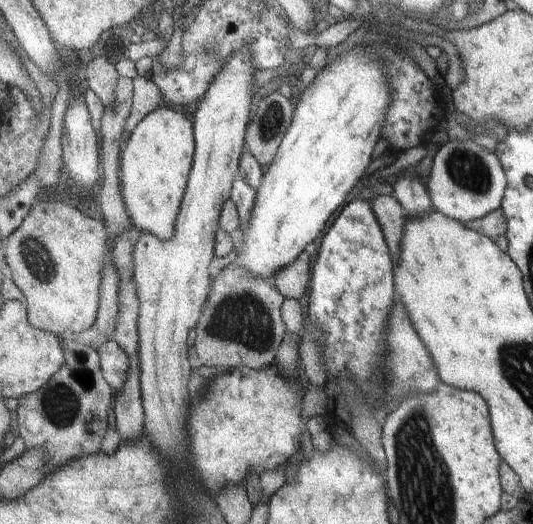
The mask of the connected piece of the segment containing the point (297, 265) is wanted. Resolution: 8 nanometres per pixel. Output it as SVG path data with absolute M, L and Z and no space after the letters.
M303 251L298 259L276 273L274 285L285 298L302 299L310 285L310 255Z

